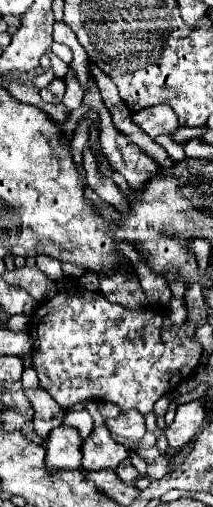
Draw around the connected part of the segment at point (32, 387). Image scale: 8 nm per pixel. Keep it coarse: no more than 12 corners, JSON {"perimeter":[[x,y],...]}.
{"perimeter":[[25,365],[21,383],[33,407],[35,431],[61,425],[65,411],[41,387],[33,365]]}

